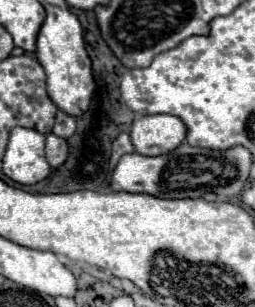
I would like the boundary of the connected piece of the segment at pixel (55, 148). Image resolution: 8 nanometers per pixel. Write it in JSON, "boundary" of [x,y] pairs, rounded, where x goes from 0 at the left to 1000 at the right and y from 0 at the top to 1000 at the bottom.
{"boundary":[[[188,433],[180,440],[180,518],[188,531],[220,550],[235,544],[267,511],[267,466],[259,453],[212,440],[212,433]]]}

